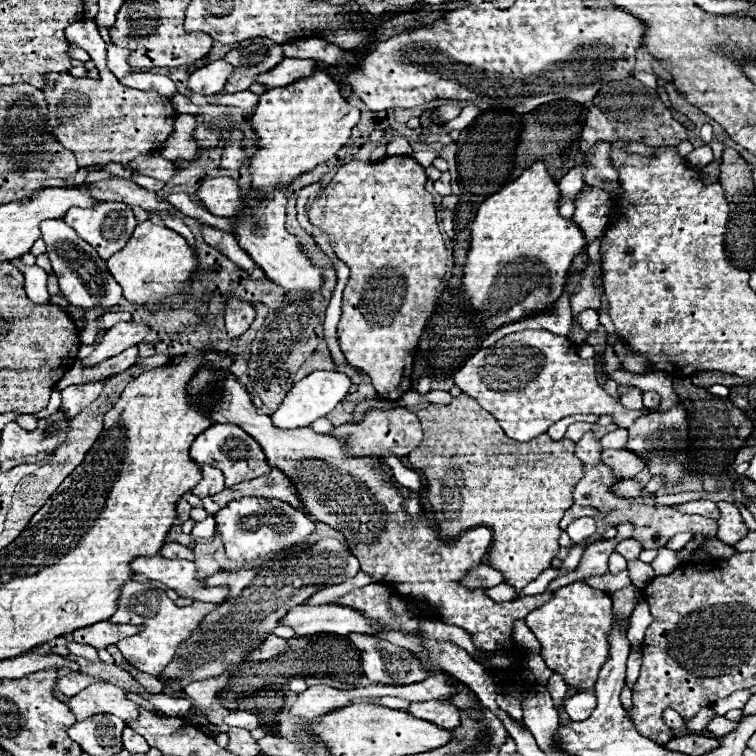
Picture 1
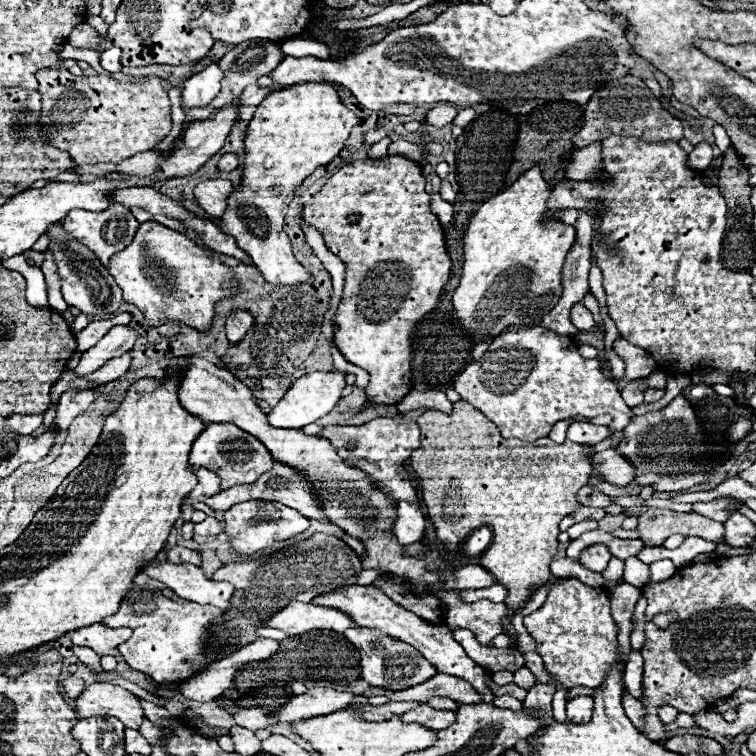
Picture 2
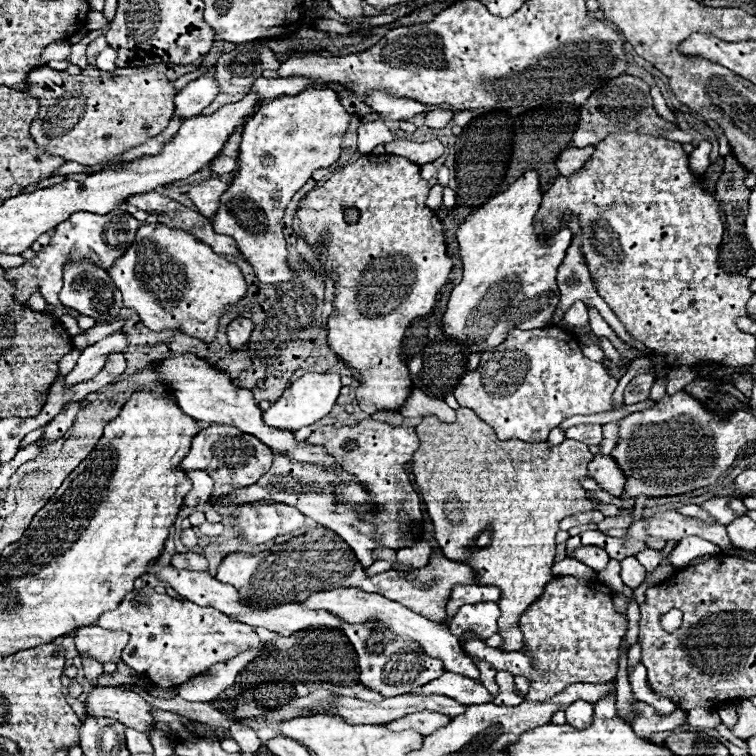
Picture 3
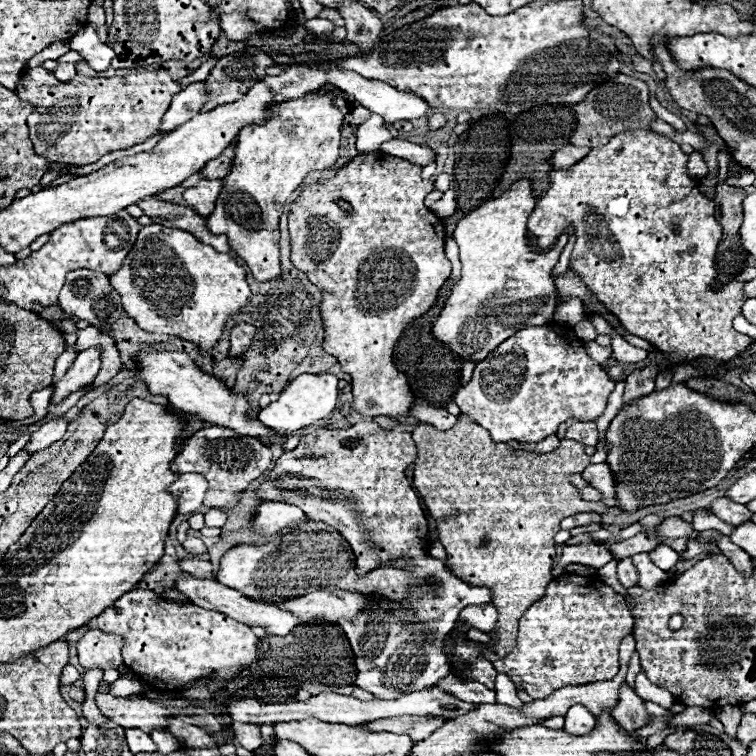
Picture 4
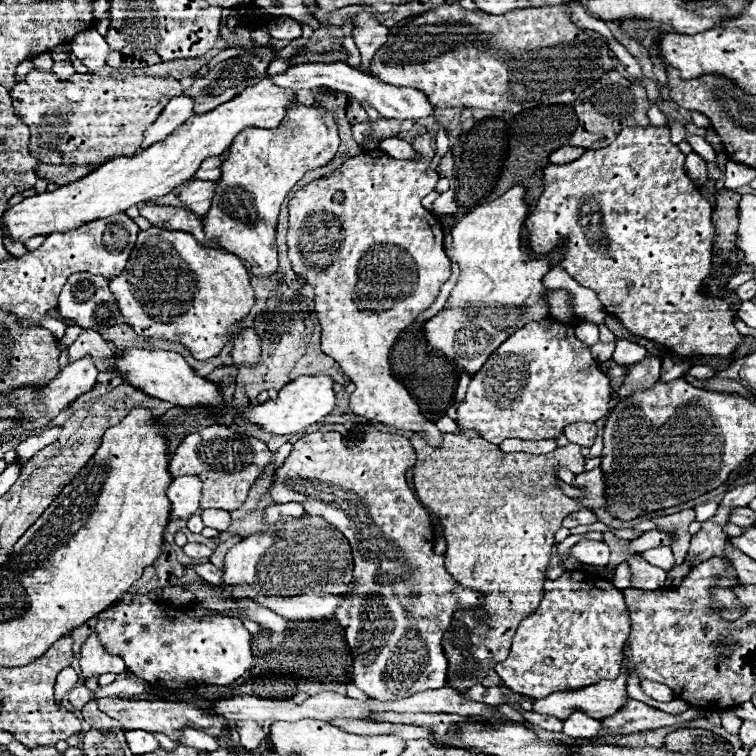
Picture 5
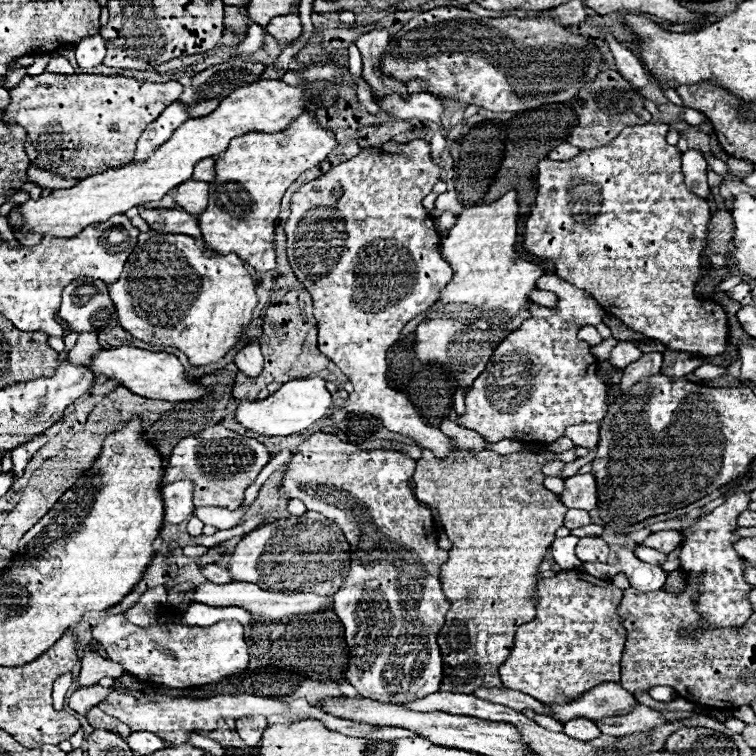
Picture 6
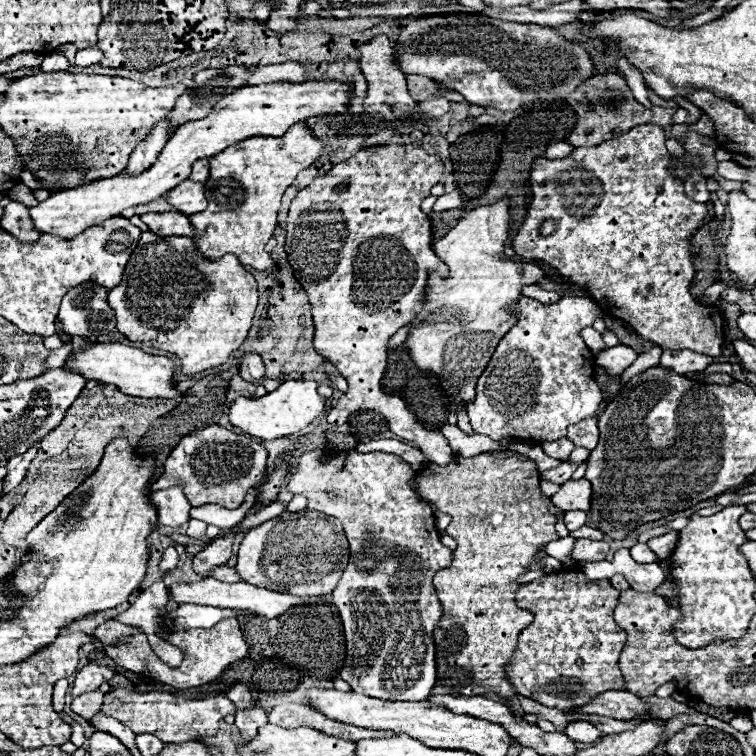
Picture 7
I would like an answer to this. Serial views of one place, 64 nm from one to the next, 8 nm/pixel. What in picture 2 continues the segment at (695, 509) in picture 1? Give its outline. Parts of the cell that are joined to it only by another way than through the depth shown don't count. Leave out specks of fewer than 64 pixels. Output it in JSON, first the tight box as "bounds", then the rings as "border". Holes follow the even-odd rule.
{"bounds":[692,498,740,522],"border":[[[720,498],[720,500],[712,500],[712,502],[696,502],[696,504],[692,504],[692,512],[698,512],[706,518],[716,520],[716,522],[726,522],[726,518],[730,514],[730,508],[738,510],[738,506],[740,506],[738,500]]]}

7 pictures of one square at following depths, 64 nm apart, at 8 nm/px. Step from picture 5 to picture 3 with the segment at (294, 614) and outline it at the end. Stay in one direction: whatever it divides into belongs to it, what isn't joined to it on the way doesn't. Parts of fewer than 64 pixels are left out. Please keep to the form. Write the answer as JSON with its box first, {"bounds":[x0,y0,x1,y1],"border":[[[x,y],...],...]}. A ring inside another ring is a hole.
{"bounds":[302,588,480,682],"border":[[[336,588],[336,590],[326,590],[326,592],[316,592],[312,594],[306,602],[302,602],[306,608],[312,610],[328,610],[336,616],[340,616],[342,620],[350,622],[350,624],[362,624],[362,622],[380,622],[384,626],[388,626],[396,636],[402,638],[412,638],[416,640],[422,650],[430,656],[430,658],[438,658],[444,662],[444,670],[452,672],[452,674],[460,674],[466,678],[472,678],[476,682],[480,682],[480,672],[474,666],[472,658],[464,654],[458,636],[450,634],[450,630],[446,626],[440,626],[438,622],[430,622],[428,618],[422,618],[420,614],[414,614],[412,610],[408,610],[406,606],[392,602],[388,598],[384,598],[382,594],[376,592],[364,592],[360,588]]]}

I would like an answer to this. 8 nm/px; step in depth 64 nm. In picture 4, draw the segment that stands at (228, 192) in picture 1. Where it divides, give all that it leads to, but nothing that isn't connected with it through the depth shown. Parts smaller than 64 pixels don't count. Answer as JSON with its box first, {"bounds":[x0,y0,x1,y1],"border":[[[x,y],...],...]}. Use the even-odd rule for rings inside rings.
{"bounds":[184,180,222,216],"border":[[[200,180],[194,188],[184,192],[184,200],[200,214],[210,216],[216,204],[216,198],[222,190],[222,180]]]}

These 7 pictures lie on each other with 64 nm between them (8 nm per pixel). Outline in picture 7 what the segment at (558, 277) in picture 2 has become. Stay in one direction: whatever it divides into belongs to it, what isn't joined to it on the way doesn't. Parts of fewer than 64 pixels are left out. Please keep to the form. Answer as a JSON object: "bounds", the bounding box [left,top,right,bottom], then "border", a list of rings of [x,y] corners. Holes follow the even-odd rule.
{"bounds":[406,198,544,410],"border":[[[502,198],[492,206],[464,210],[458,224],[442,240],[434,244],[434,252],[450,268],[450,276],[442,280],[438,274],[430,274],[426,288],[426,306],[424,312],[420,312],[412,322],[406,346],[418,368],[430,370],[434,372],[434,376],[442,380],[446,394],[452,396],[449,397],[452,399],[449,402],[450,406],[454,406],[454,410],[456,405],[467,405],[474,398],[476,380],[486,370],[498,342],[512,326],[516,326],[518,318],[514,318],[512,312],[508,312],[508,308],[518,302],[524,286],[536,284],[540,278],[544,278],[544,272],[538,266],[516,262],[504,254],[508,236],[510,236],[510,198]]]}

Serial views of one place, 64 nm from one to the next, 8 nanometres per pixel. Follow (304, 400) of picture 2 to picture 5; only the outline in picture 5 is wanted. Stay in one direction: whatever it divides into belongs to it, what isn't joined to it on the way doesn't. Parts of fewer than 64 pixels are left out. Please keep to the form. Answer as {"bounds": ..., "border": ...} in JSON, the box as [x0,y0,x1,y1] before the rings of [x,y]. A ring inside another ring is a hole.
{"bounds":[242,376,336,436],"border":[[[298,376],[296,380],[288,382],[274,400],[268,400],[264,404],[254,406],[252,410],[244,412],[242,418],[250,424],[260,424],[264,432],[286,436],[306,430],[312,424],[322,422],[332,410],[336,408],[334,400],[334,380],[330,376]]]}

